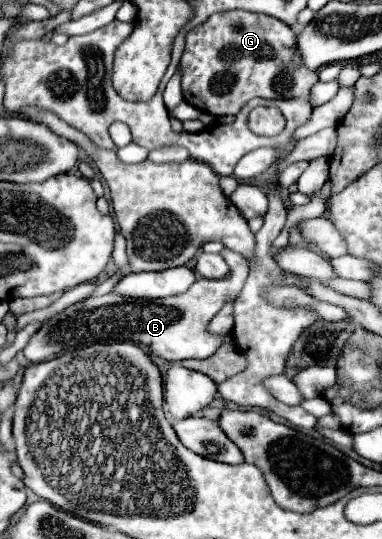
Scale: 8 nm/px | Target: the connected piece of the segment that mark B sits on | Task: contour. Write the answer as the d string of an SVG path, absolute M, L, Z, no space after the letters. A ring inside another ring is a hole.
M224 248L221 252L230 266L230 276L222 280L198 280L192 288L180 296L160 298L160 300L128 300L110 292L106 296L96 296L68 306L54 318L42 322L42 328L30 338L24 348L24 356L38 364L56 358L62 350L74 352L90 344L108 344L108 342L134 342L148 348L150 354L180 362L186 358L208 358L220 344L232 342L228 336L212 336L206 332L208 322L224 306L224 300L234 300L248 278L248 262L244 256Z

